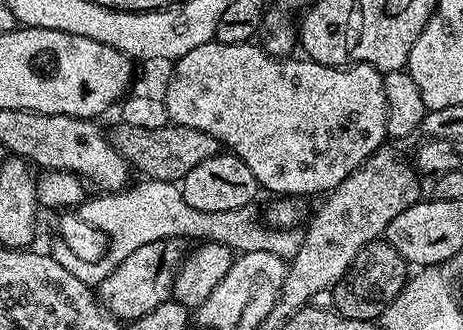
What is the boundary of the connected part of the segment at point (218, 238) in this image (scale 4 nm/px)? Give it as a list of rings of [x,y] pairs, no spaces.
[[[139,179],[139,182],[132,184],[130,187],[120,190],[118,193],[105,193],[100,192],[99,197],[88,196],[84,200],[83,204],[78,206],[77,215],[81,220],[89,225],[89,227],[96,230],[96,232],[103,234],[105,238],[105,261],[108,261],[108,266],[114,267],[121,264],[125,259],[129,259],[129,255],[133,255],[133,251],[138,251],[141,247],[145,247],[145,243],[157,243],[158,241],[174,241],[176,239],[188,239],[187,237],[196,237],[194,240],[199,243],[206,243],[208,241],[216,241],[218,245],[227,245],[233,251],[242,251],[248,253],[249,251],[269,251],[273,255],[282,257],[284,259],[293,259],[297,255],[297,251],[301,247],[303,242],[302,232],[298,228],[292,227],[287,229],[273,229],[266,224],[254,221],[253,218],[247,217],[249,215],[247,209],[234,209],[233,211],[217,211],[216,213],[210,213],[209,211],[197,211],[195,207],[189,207],[189,203],[185,203],[183,198],[182,188],[176,182],[173,181],[153,181],[150,179]]]

